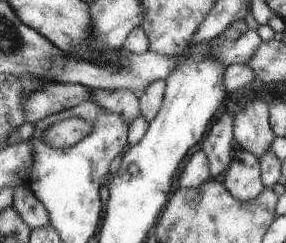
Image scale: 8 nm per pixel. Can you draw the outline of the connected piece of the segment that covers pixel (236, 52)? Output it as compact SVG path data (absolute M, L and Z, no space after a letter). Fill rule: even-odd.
M247 30L238 39L228 41L221 36L208 41L211 54L224 65L246 64L261 42L256 30Z

